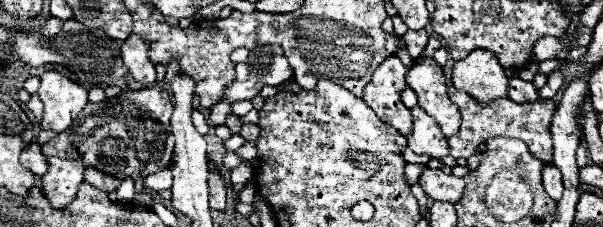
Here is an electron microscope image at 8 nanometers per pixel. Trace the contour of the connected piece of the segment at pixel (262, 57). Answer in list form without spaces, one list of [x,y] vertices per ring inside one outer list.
[[[267,44],[267,46],[261,46],[261,48],[257,48],[257,50],[251,50],[249,60],[235,66],[235,80],[225,88],[223,98],[209,110],[209,124],[211,124],[211,126],[225,124],[227,116],[231,114],[231,104],[233,104],[233,102],[251,100],[251,98],[255,98],[255,96],[261,92],[261,88],[263,88],[265,84],[277,86],[277,84],[287,82],[291,76],[293,76],[293,70],[291,70],[291,66],[289,66],[289,62],[287,62],[283,50],[281,50],[277,44]]]

